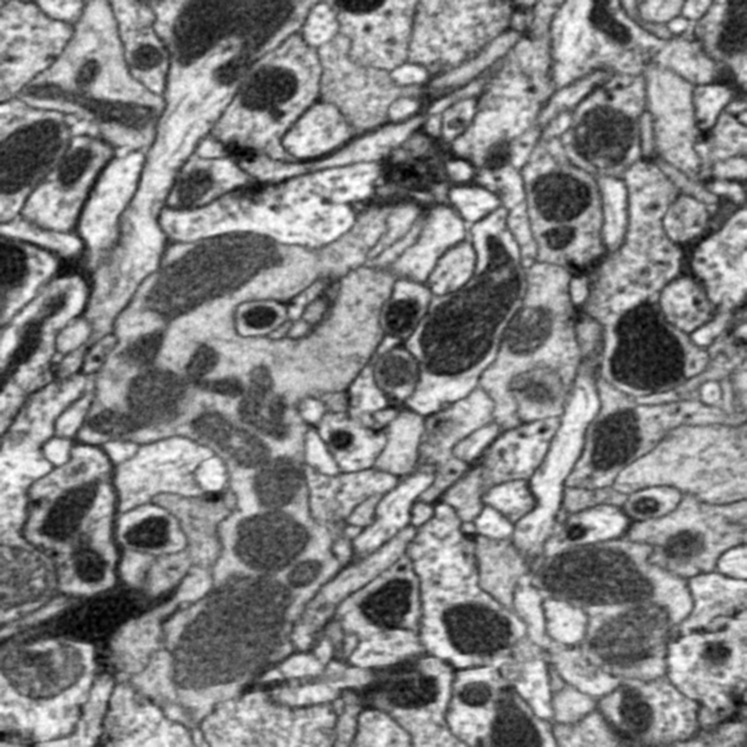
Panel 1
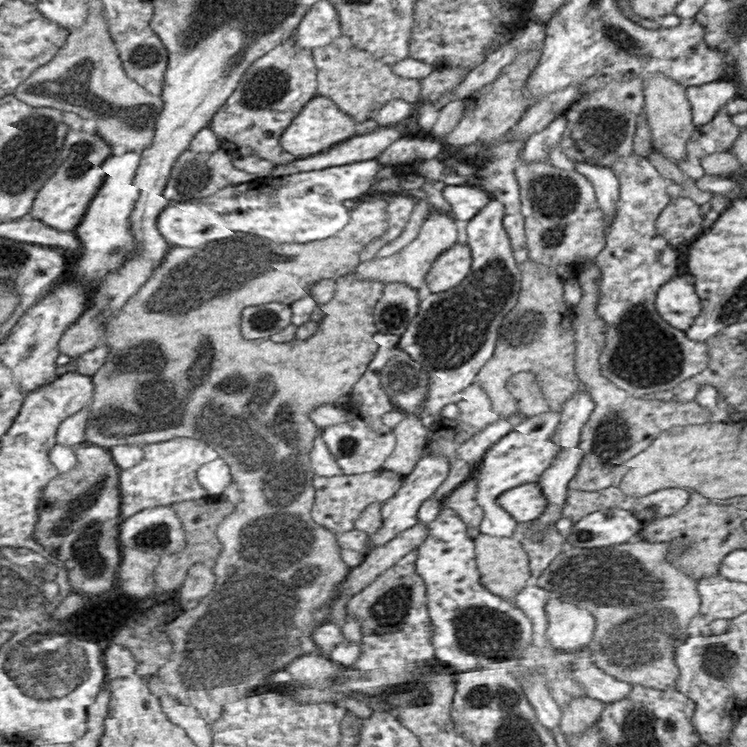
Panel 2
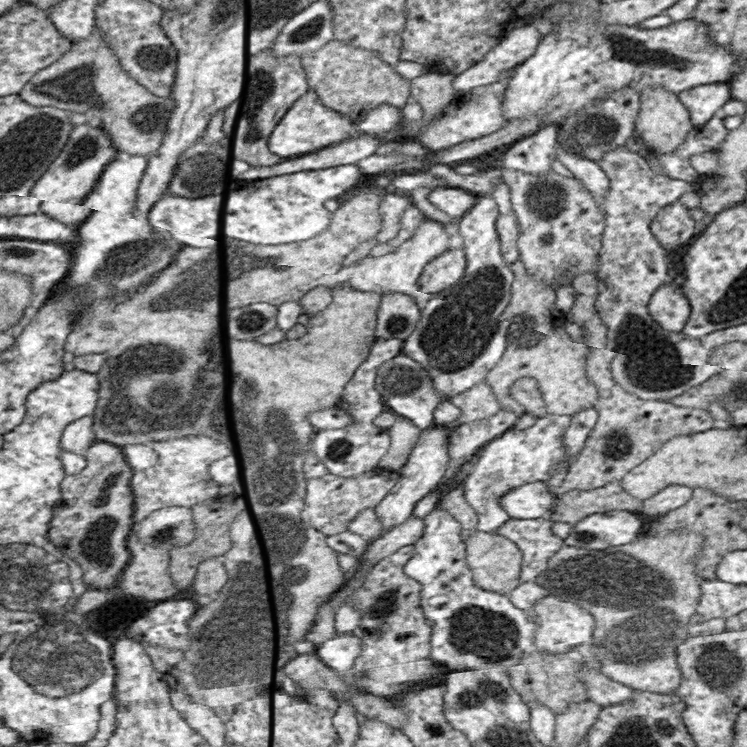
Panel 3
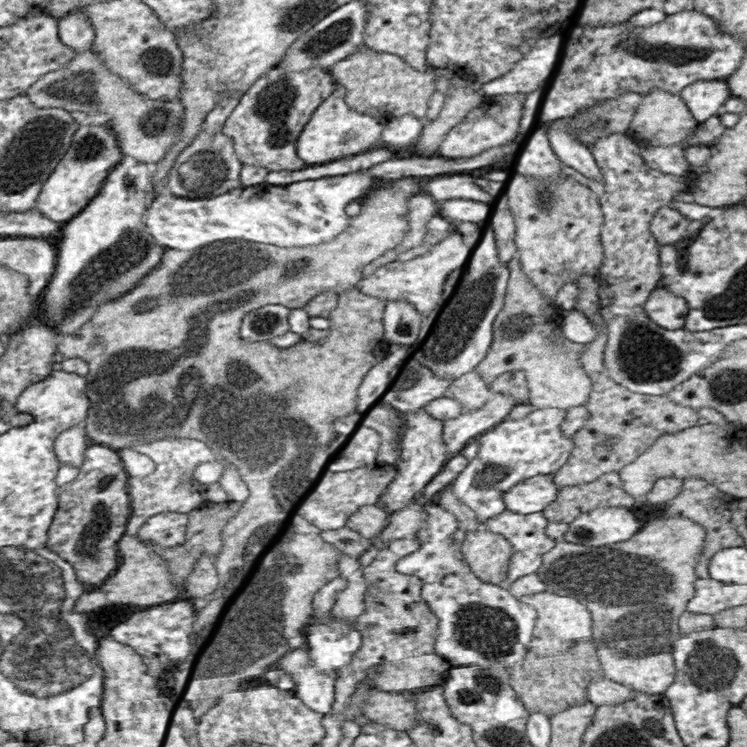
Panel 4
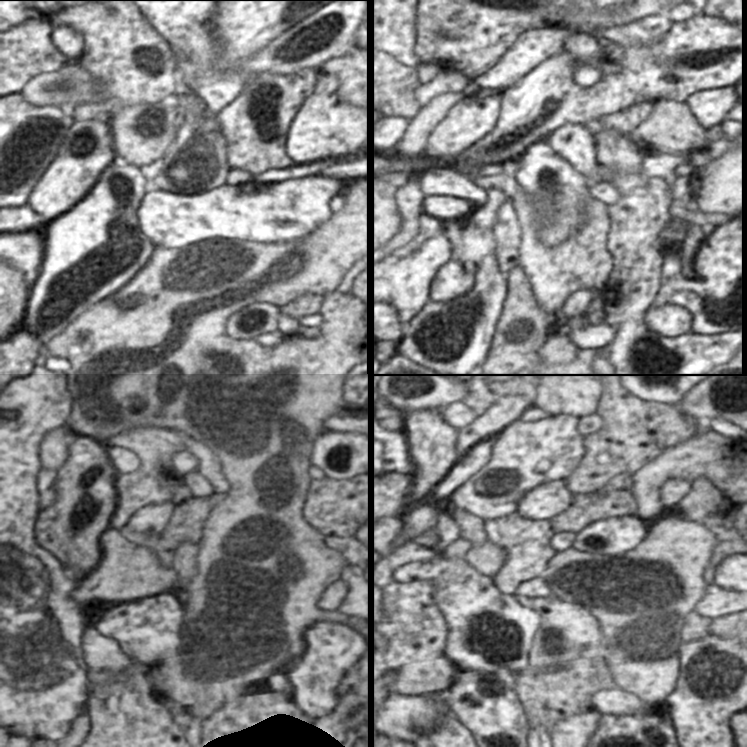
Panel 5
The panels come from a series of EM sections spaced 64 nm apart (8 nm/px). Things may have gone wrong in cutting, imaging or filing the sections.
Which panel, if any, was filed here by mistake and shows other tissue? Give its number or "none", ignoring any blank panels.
none

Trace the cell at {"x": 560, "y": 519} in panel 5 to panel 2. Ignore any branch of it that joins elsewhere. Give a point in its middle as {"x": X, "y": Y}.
{"x": 578, "y": 504}

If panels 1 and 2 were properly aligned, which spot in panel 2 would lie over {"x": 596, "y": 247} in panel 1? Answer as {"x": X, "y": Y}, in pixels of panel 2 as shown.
{"x": 591, "y": 245}

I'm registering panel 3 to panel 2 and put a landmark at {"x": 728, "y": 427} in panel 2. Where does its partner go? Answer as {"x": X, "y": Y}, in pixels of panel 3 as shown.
{"x": 737, "y": 431}

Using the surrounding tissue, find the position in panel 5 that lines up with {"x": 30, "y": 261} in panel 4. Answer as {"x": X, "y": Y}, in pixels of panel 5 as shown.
{"x": 20, "y": 259}

